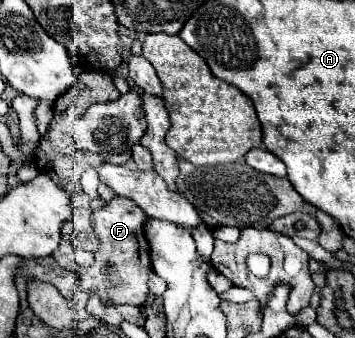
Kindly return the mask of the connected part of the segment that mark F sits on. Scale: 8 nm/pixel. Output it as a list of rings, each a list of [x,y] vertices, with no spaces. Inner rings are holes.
[[[113,199],[103,209],[97,209],[95,215],[95,235],[99,239],[99,247],[95,251],[95,265],[81,267],[75,263],[75,257],[71,255],[71,221],[65,221],[61,227],[61,243],[57,251],[53,253],[53,259],[59,267],[77,273],[77,293],[75,297],[81,297],[81,301],[87,301],[91,291],[97,291],[101,301],[107,305],[143,305],[149,287],[147,287],[147,275],[151,271],[149,261],[149,245],[143,237],[143,223],[149,217],[131,201],[131,199]]]

